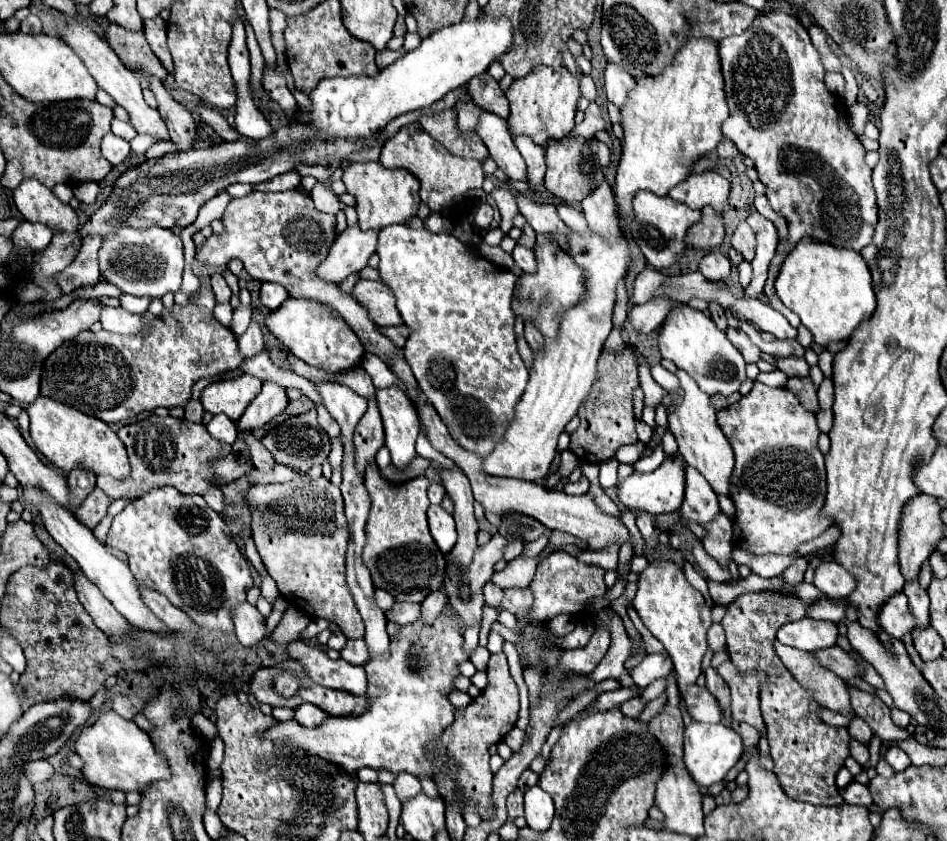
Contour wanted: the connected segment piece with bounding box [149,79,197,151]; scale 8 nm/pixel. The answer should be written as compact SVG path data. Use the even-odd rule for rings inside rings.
M151 79L151 87L149 89L157 97L159 113L163 117L163 121L167 123L171 141L175 141L181 147L181 151L191 149L193 147L193 139L195 139L195 129L197 129L191 113L183 105L179 105L177 101L173 101L173 97L165 91L161 81Z

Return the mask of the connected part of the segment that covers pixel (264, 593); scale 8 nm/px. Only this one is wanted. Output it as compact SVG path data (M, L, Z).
M259 575L261 577L261 597L265 597L269 603L275 603L279 597L279 589L277 583L269 577L269 575Z

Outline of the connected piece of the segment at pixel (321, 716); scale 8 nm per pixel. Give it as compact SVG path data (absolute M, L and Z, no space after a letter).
M305 703L305 705L301 705L301 707L295 709L295 719L297 719L303 727L319 727L325 719L329 719L329 715L327 715L323 709Z

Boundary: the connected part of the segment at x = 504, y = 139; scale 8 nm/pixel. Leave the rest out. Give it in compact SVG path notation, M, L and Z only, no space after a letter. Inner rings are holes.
M481 111L481 119L475 127L477 135L481 137L481 141L485 143L485 147L489 149L489 155L495 159L495 163L501 167L501 171L511 179L511 181L527 181L527 163L521 157L521 153L517 151L517 147L511 141L509 129L507 129L507 121Z

